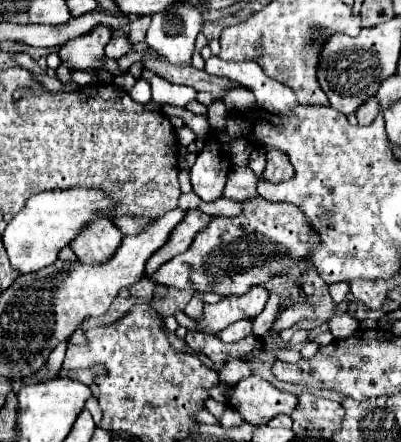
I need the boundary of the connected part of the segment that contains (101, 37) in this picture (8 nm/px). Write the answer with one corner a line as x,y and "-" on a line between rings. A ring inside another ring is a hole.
97,25
93,33
85,33
85,37
75,37
73,41
67,41
65,45
61,45
59,57
73,71
87,69
87,67
101,69
101,81
109,83
113,81
113,75
101,67
101,57
103,57
103,49
109,43
111,35
113,33
105,29
105,25

